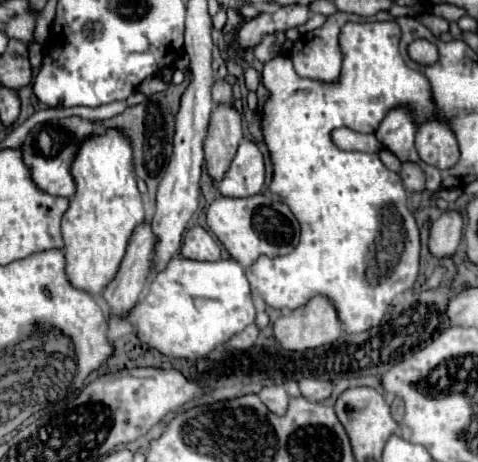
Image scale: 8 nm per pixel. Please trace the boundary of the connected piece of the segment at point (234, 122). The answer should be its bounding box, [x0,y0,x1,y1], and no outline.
[205,104,243,182]

